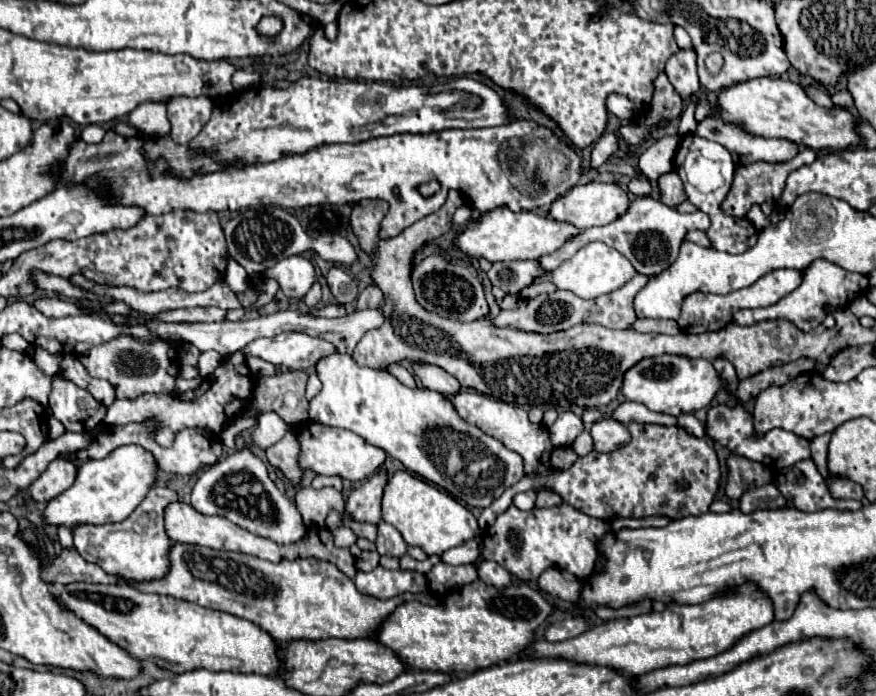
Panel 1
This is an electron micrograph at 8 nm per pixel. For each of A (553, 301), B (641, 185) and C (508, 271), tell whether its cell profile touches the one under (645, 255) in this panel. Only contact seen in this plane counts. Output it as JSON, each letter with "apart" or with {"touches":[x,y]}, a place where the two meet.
{"A":{"touches":[643,274]},"B":{"touches":[644,195]},"C":{"touches":[539,267]}}

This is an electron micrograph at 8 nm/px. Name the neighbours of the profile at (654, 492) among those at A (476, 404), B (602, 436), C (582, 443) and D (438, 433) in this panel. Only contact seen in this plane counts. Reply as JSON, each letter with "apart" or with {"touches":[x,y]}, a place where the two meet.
{"A":{"touches":[540,475]},"B":{"touches":[617,447]},"C":{"touches":[586,454]},"D":{"touches":[503,491]}}

